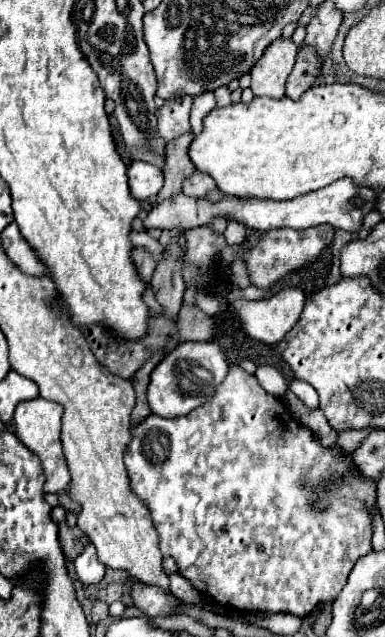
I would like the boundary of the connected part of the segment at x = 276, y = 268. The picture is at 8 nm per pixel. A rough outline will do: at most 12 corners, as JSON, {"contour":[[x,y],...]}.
{"contour":[[330,224],[256,236],[250,282],[272,286],[320,256]]}

